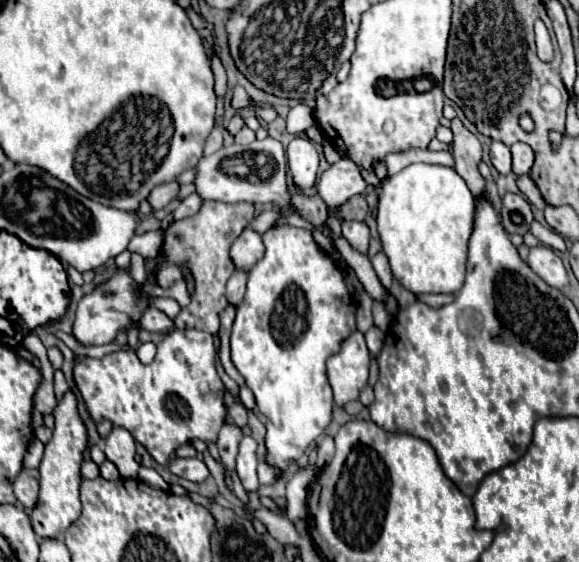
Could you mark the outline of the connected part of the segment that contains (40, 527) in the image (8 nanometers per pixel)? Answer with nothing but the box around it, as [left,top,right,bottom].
[31,397,87,539]

